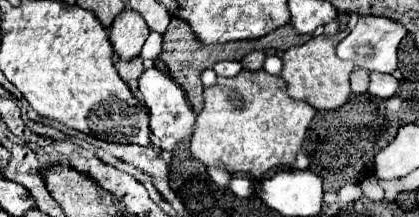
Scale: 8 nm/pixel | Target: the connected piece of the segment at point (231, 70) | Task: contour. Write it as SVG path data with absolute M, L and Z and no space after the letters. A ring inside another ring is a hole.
M221 60L221 62L217 62L217 64L213 66L215 74L217 74L217 76L225 76L225 78L237 76L241 68L243 68L243 66L241 66L239 62L235 62L235 60Z

